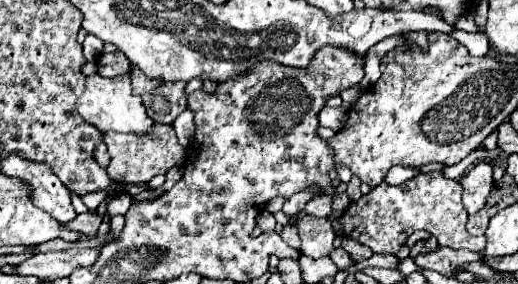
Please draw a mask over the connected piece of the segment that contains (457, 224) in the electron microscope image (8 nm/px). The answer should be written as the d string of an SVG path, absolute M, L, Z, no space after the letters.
M432 171L420 173L396 187L380 183L362 199L350 203L340 217L340 223L346 237L370 247L374 253L396 253L418 229L432 233L442 247L482 251L486 247L486 237L466 233L468 213L462 207L462 185L458 181L444 179L440 171Z

